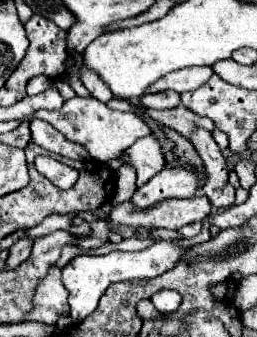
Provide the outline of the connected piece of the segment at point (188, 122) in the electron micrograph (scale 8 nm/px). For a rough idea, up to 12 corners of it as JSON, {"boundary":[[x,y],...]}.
{"boundary":[[185,106],[143,110],[143,116],[189,136],[195,126],[213,130],[209,118]]}

